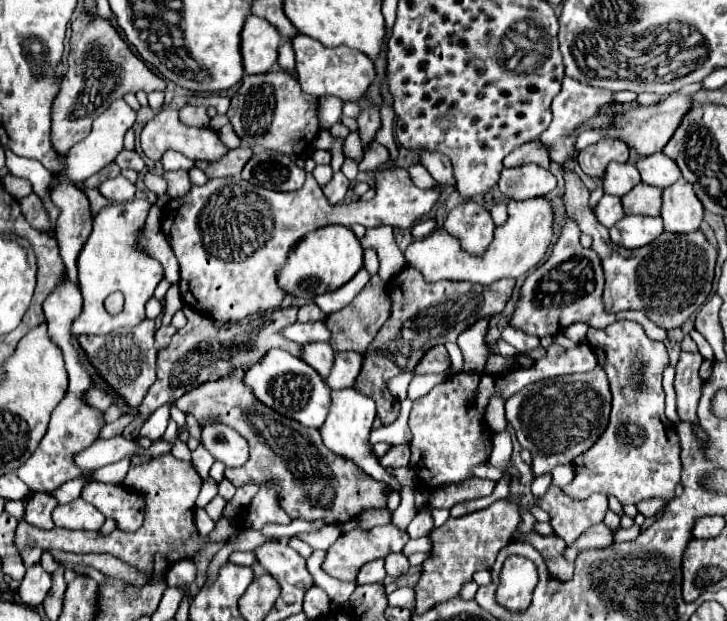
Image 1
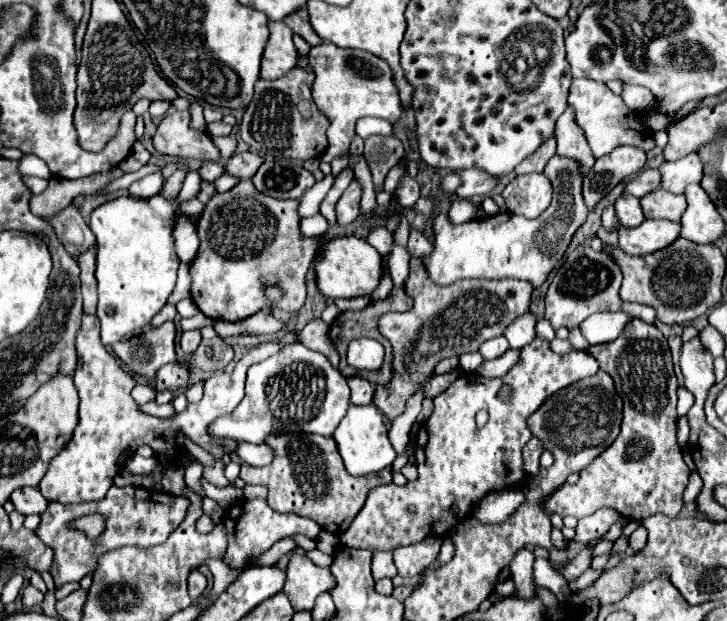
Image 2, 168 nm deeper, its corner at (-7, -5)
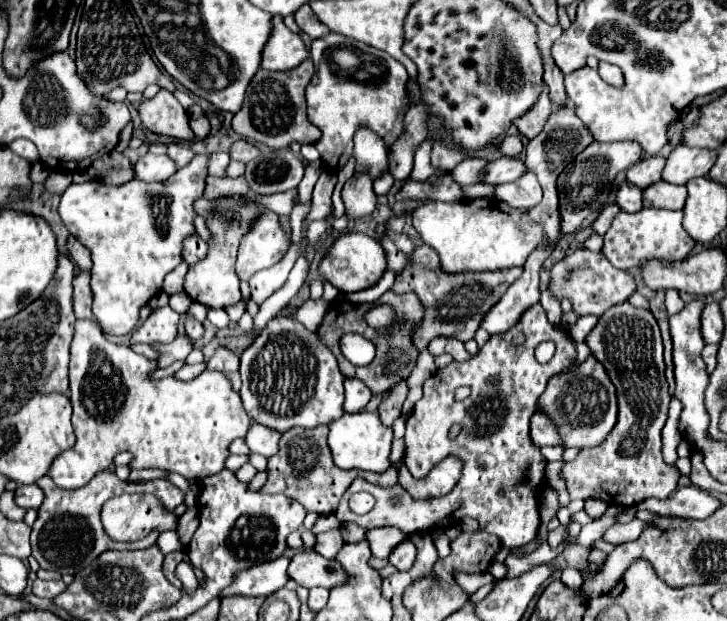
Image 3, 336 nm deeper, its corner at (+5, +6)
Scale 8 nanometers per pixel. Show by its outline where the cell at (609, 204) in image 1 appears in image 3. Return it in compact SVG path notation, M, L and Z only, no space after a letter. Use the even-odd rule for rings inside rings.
M624 182L624 184L618 188L616 204L618 204L624 212L640 212L640 210L642 210L642 190L640 190L636 184Z

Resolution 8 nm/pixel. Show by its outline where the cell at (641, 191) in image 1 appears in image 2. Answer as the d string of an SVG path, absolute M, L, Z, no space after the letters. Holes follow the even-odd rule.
M658 187L652 193L644 195L640 199L640 205L642 205L646 219L680 221L680 215L684 213L684 207L686 207L686 199L684 195L674 195Z

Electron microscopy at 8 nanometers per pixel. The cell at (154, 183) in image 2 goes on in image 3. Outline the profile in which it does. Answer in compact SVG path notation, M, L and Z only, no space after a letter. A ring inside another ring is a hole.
M146 154L134 164L134 170L136 170L136 178L140 180L160 182L160 180L168 180L176 172L176 164L170 160L170 156Z

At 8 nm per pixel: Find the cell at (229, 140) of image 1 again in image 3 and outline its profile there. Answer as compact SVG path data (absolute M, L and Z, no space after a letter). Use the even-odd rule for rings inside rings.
M202 116L202 118L198 119L191 119L190 127L197 138L206 138L208 132L210 132L210 124L208 124L208 118L206 118L206 116Z

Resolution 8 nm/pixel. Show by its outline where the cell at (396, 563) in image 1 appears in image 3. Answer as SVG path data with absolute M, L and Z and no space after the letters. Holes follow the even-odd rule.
M404 540L404 544L398 544L390 556L390 564L396 566L398 570L408 570L412 568L416 560L416 546L412 544L412 540Z

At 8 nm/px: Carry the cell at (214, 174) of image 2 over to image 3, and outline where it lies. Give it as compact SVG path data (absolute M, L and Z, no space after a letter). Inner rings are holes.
M214 152L214 154L212 154L212 160L210 160L210 166L208 166L210 176L224 178L228 164L230 164L230 156L228 156L228 154L224 154L224 152Z

